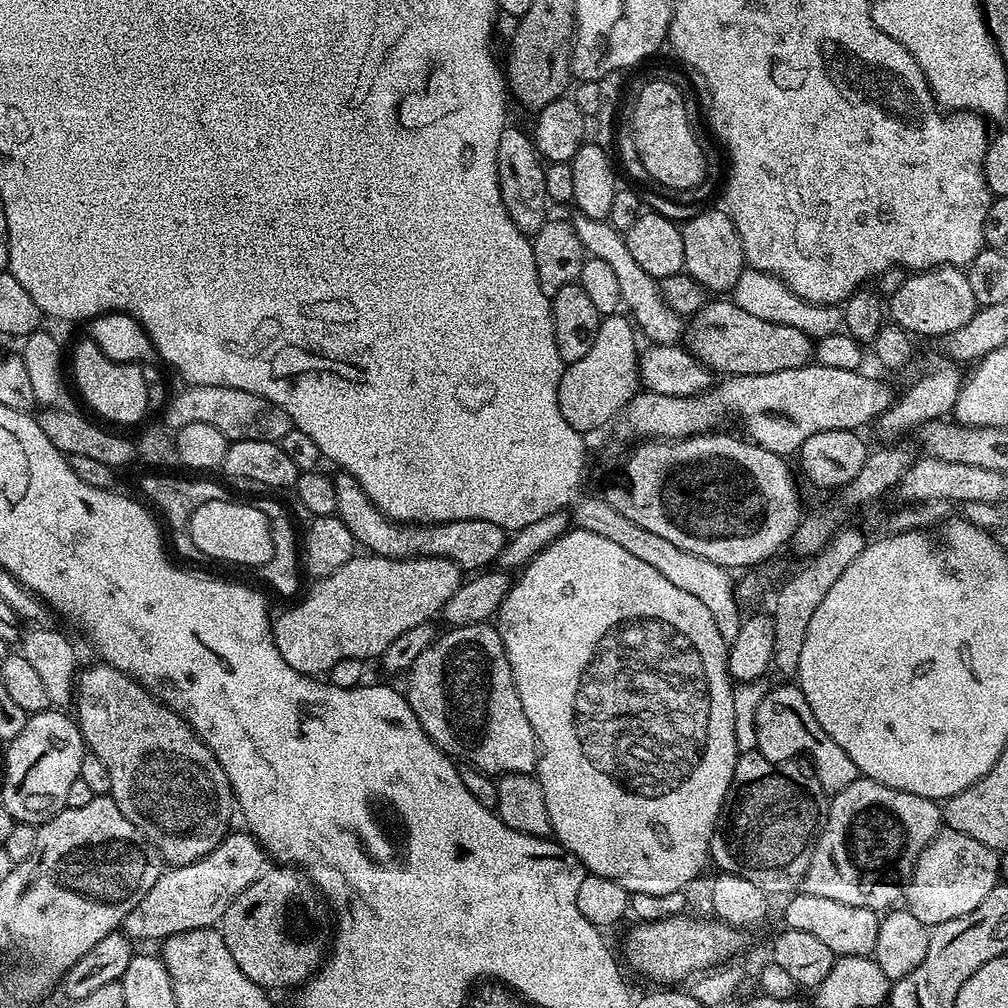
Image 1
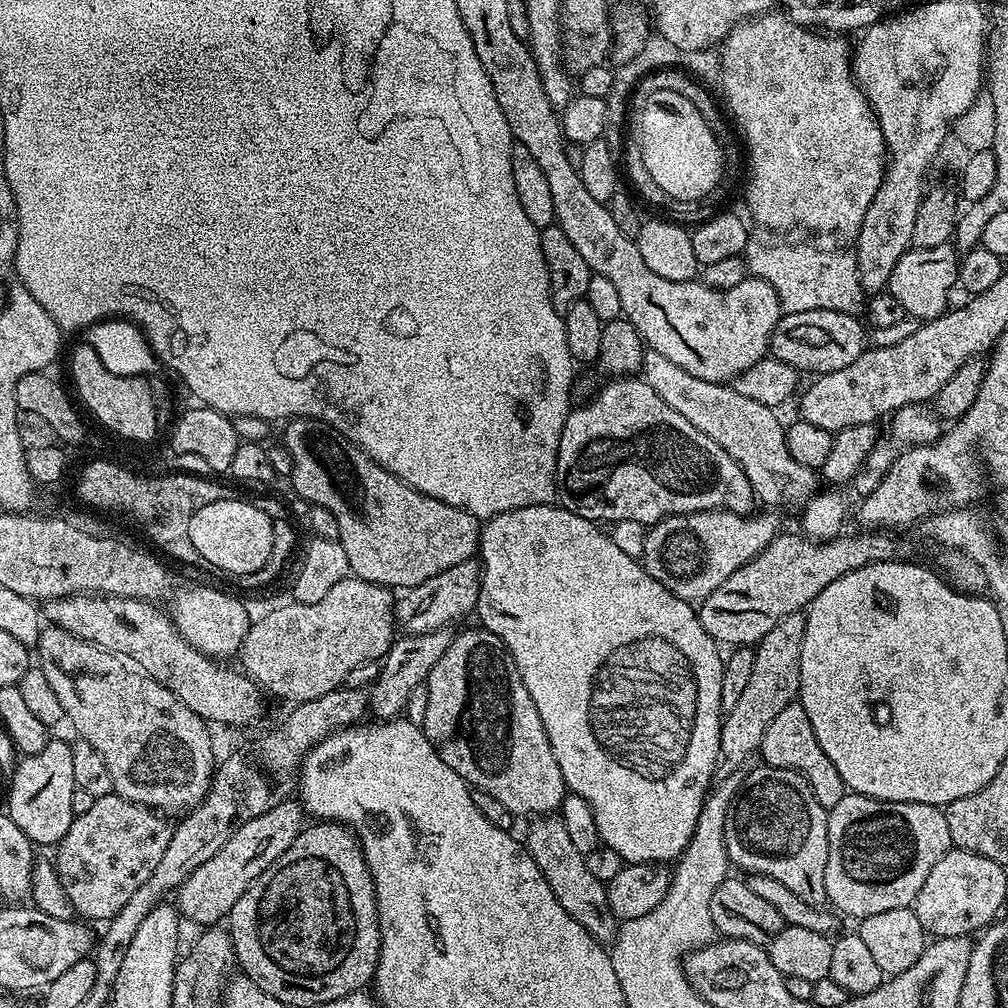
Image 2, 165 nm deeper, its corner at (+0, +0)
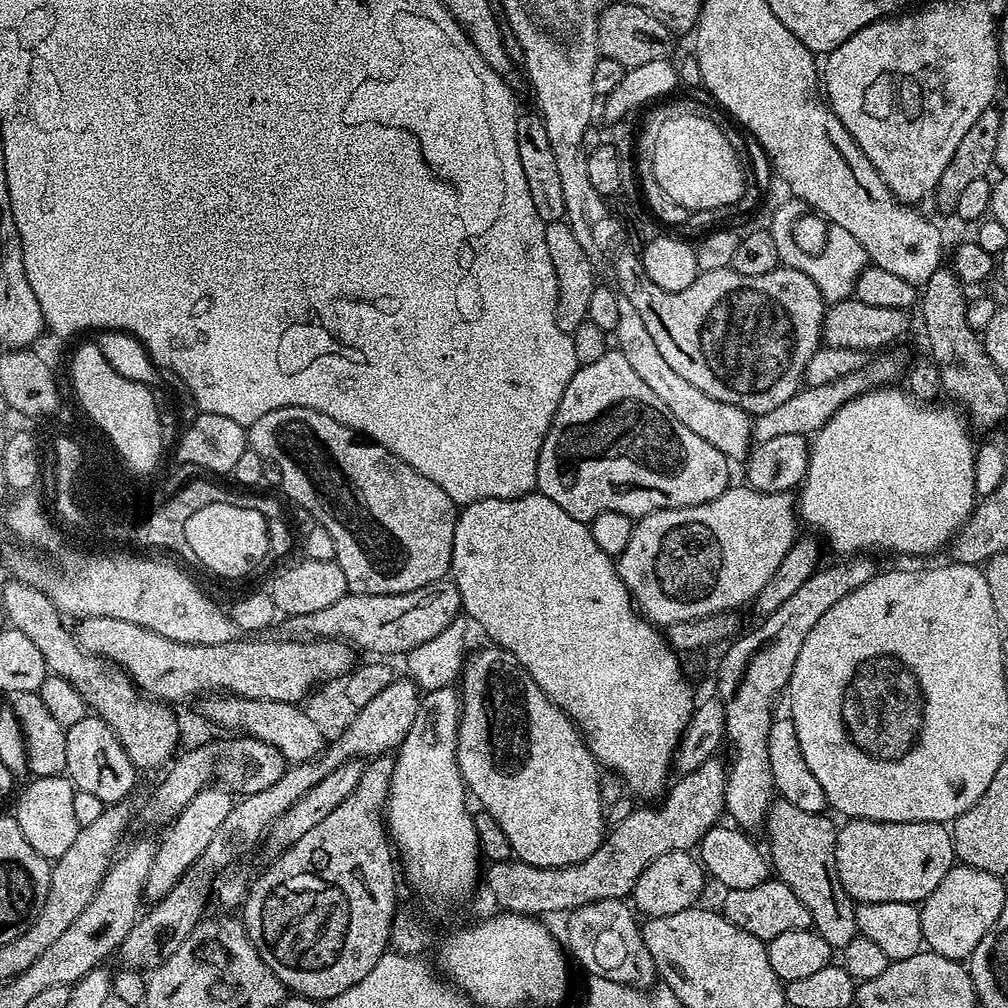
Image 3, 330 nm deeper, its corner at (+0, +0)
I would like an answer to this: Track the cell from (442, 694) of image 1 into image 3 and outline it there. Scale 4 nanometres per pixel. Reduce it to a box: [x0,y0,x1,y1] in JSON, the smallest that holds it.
[456,646,606,868]

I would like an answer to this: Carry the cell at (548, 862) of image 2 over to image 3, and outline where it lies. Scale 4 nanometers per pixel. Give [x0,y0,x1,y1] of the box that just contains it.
[566,900,658,990]

